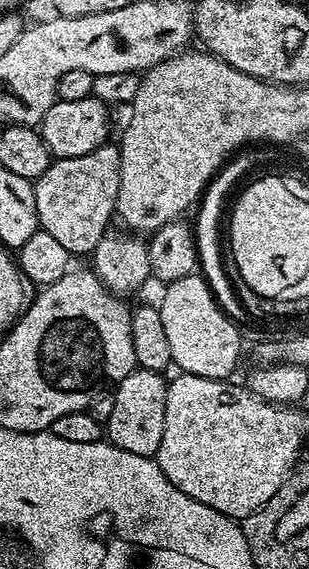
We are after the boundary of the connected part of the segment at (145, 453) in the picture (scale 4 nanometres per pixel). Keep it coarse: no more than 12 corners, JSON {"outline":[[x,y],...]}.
{"outline":[[165,374],[117,380],[105,438],[140,457],[164,437]]}

